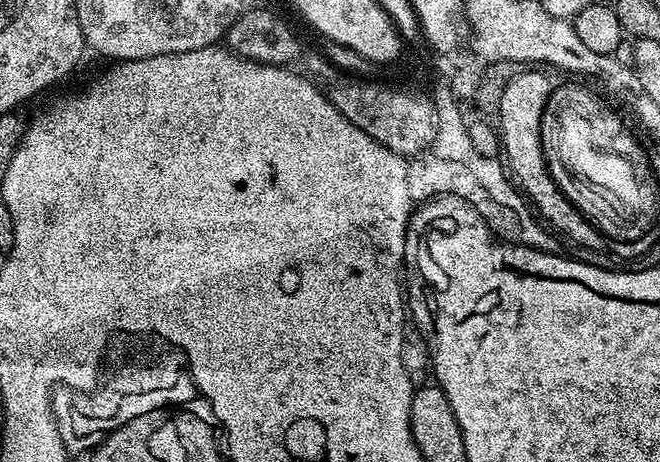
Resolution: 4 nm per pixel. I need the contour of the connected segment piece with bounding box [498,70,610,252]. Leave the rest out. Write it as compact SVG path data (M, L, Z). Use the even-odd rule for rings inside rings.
M526 70L522 74L518 74L518 78L514 78L514 82L510 82L510 86L506 86L506 91L502 93L502 102L500 103L500 111L498 113L498 121L500 120L500 124L498 123L498 135L502 149L502 160L516 188L518 188L524 196L528 195L527 203L531 205L533 209L536 205L540 204L540 207L535 211L547 227L550 226L554 231L561 232L566 239L573 240L580 248L593 248L594 251L600 252L607 244L610 244L609 237L605 236L604 233L573 204L572 199L559 188L556 184L556 179L550 174L548 163L544 157L540 127L542 126L542 114L546 110L546 102L550 98L553 87L554 81L552 81L546 73L532 72L532 70Z

